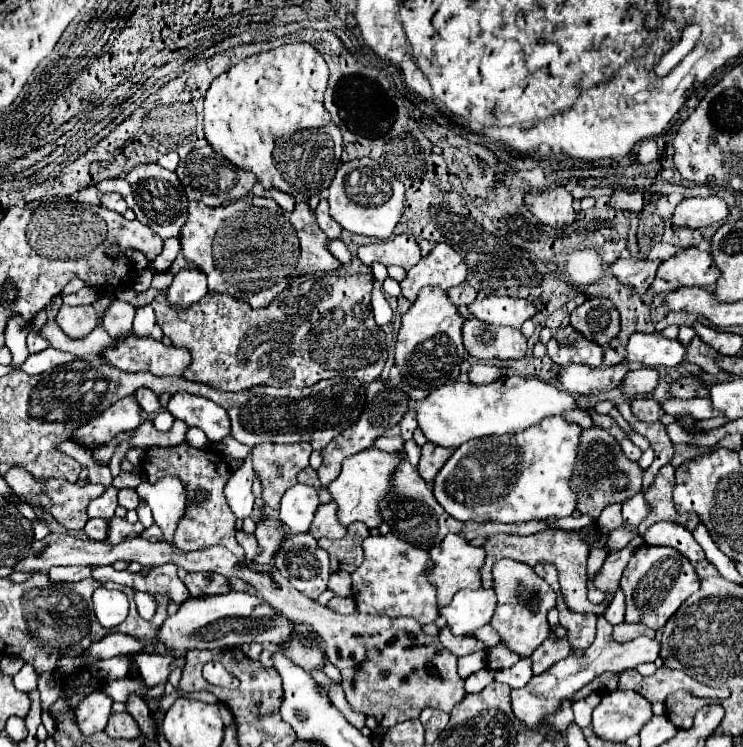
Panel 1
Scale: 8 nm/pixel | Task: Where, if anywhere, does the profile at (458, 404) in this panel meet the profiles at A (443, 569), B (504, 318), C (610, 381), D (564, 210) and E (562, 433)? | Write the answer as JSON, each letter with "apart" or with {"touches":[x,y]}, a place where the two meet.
{"A":"apart","B":"apart","C":{"touches":[566,390]},"D":"apart","E":{"touches":[508,433]}}

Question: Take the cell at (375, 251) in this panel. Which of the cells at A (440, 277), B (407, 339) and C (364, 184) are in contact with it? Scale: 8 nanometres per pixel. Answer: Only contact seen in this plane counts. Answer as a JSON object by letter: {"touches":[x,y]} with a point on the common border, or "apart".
{"A":{"touches":[415,264]},"B":"apart","C":{"touches":[384,240]}}

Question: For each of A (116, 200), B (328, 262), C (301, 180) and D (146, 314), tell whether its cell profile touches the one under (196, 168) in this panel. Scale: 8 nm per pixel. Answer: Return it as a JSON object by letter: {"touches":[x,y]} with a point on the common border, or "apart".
{"A":"apart","B":{"touches":[217,206]},"C":{"touches":[232,161]},"D":"apart"}

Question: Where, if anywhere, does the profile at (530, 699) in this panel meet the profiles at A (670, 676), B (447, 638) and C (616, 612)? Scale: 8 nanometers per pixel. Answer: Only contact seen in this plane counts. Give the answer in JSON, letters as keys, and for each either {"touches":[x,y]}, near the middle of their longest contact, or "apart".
{"A":{"touches":[627,669]},"B":"apart","C":{"touches":[607,620]}}

